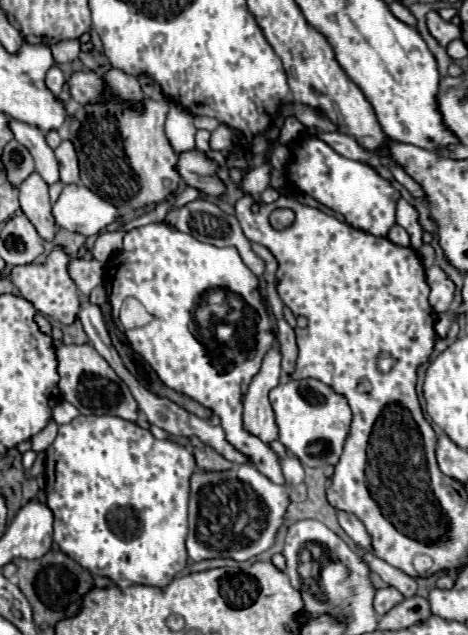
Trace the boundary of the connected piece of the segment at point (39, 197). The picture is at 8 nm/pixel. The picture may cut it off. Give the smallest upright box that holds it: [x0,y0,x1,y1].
[18,171,56,241]

